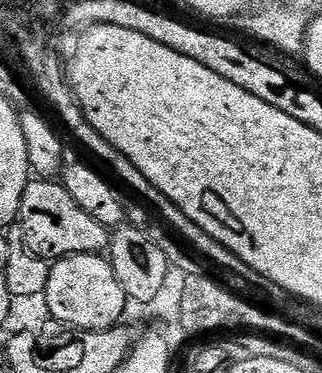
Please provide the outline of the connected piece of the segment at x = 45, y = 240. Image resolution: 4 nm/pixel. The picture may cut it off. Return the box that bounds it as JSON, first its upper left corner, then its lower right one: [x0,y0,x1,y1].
[18,178,110,261]

